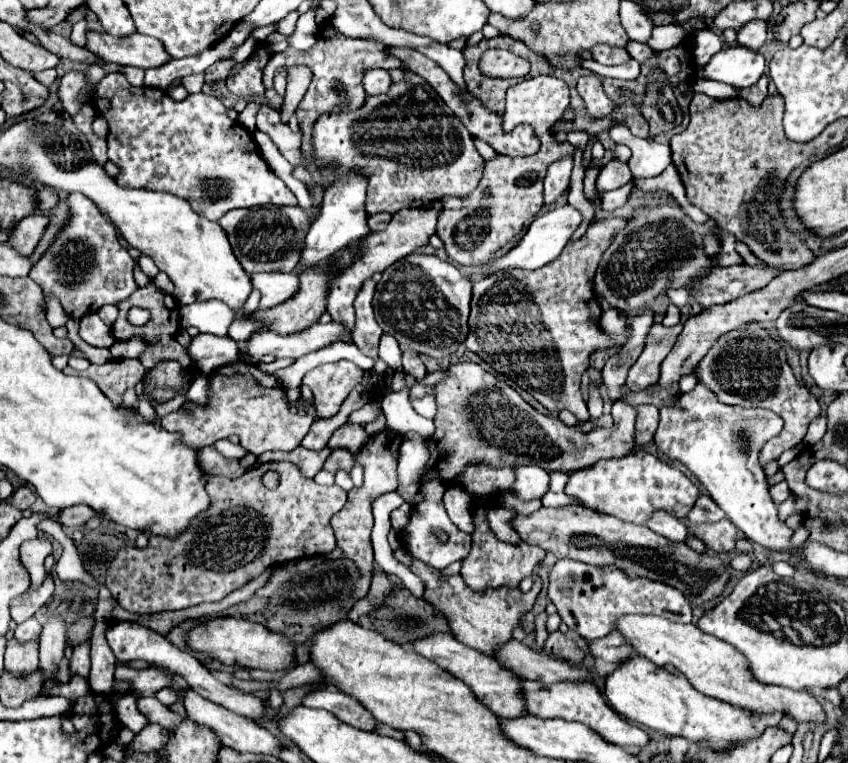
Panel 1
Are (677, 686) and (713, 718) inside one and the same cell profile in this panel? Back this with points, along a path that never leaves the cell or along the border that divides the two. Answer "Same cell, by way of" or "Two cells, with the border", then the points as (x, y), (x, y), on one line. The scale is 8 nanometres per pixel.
Same cell, by way of (693, 700)

